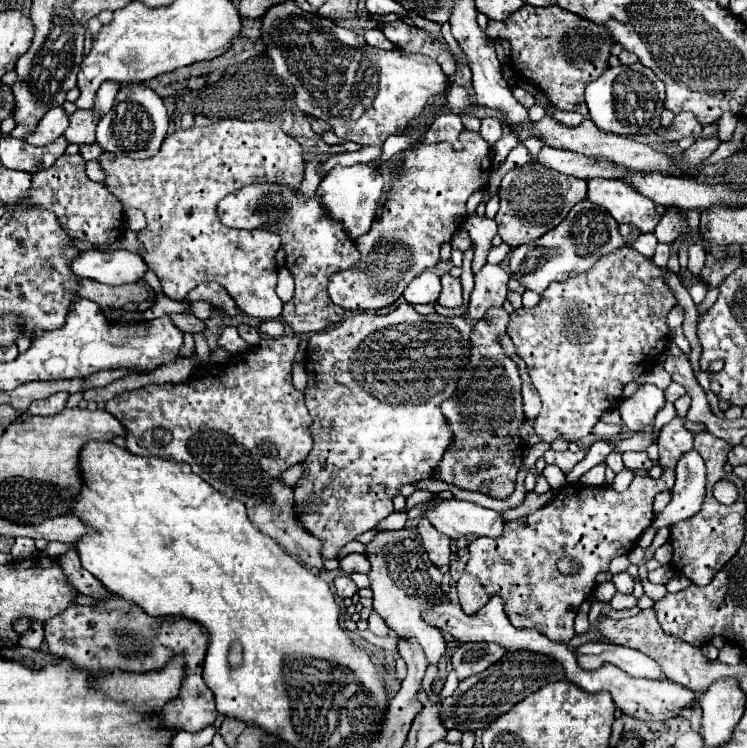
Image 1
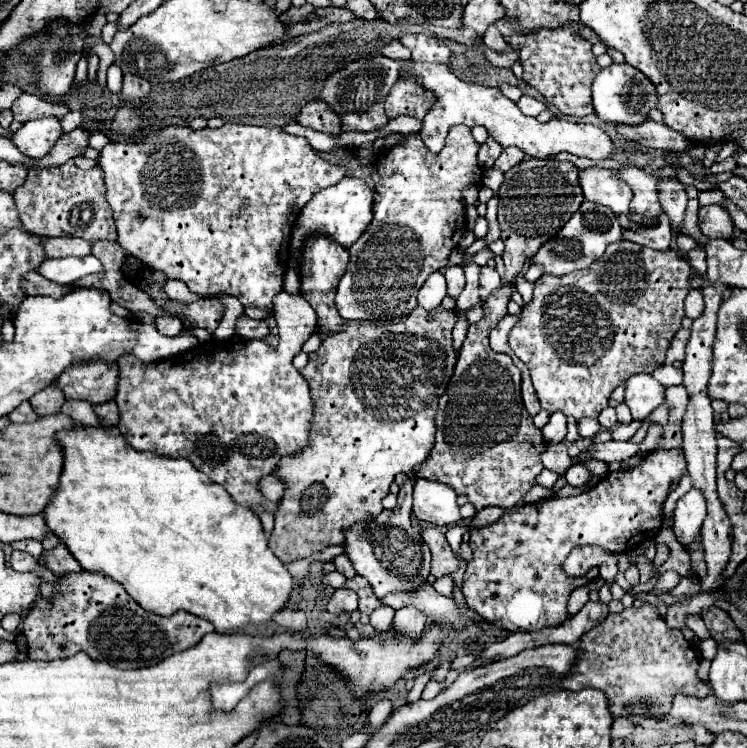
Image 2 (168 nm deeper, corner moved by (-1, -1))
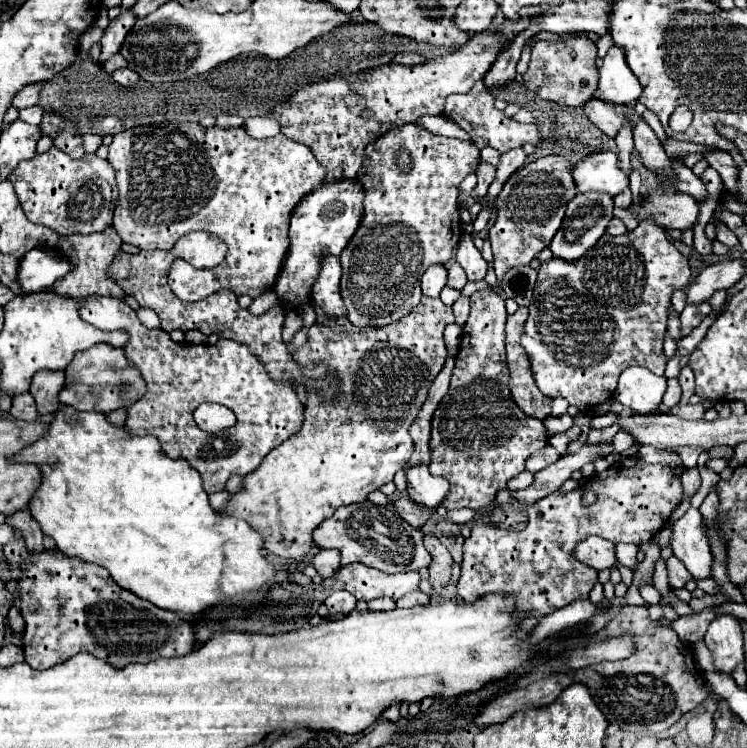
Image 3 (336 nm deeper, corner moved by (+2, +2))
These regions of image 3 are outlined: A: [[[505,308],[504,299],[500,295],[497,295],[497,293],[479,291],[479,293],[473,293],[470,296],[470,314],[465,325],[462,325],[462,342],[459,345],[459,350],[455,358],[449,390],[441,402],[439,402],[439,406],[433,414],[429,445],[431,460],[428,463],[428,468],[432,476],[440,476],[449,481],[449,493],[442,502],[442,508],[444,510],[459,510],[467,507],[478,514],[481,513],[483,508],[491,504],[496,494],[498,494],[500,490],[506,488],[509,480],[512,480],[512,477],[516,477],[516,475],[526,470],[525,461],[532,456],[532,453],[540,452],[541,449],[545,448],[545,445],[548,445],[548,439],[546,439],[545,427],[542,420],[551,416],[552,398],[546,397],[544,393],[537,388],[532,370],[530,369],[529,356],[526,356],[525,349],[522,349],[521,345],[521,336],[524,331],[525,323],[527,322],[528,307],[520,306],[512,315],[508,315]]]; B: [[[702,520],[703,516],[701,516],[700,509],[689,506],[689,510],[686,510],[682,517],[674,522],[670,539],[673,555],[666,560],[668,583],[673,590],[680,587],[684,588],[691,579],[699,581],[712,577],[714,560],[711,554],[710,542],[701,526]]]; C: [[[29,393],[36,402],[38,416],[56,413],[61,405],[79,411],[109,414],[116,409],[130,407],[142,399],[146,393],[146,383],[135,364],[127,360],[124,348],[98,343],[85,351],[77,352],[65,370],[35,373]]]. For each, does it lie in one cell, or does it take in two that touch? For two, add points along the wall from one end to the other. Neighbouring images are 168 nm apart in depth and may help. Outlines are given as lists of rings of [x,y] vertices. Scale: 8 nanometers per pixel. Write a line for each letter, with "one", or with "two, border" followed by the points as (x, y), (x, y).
A: two, border (507, 314), (503, 332), (510, 397), (529, 416), (541, 420)
B: two, border (673, 556), (676, 556), (684, 564), (686, 570), (693, 578)
C: two, border (64, 370), (64, 383), (57, 395), (58, 401), (61, 404)

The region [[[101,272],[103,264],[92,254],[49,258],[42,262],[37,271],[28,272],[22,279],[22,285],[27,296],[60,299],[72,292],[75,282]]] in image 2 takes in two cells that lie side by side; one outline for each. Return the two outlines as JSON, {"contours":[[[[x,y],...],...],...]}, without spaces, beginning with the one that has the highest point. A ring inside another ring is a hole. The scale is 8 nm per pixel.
{"contours":[[[[92,254],[82,257],[66,256],[44,260],[37,271],[43,279],[62,285],[74,285],[88,275],[103,272],[103,264]]],[[[30,271],[22,279],[22,285],[27,296],[49,296],[49,298],[60,299],[72,292],[74,285],[58,284],[52,280],[43,279],[38,271]]]]}

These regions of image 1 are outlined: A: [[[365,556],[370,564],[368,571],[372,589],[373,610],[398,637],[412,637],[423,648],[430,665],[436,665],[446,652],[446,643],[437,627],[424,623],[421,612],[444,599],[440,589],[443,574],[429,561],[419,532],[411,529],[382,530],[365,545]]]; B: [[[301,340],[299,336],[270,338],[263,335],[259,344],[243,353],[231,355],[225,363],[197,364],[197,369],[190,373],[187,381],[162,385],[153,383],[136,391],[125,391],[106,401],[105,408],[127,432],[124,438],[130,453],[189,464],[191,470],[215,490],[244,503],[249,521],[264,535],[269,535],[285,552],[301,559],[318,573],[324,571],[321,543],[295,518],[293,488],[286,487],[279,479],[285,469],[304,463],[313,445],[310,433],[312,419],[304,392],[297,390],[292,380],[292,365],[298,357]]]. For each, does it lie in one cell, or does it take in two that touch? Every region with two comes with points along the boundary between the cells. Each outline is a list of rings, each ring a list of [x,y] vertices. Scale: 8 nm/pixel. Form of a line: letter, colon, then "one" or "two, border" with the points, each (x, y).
A: one
B: one

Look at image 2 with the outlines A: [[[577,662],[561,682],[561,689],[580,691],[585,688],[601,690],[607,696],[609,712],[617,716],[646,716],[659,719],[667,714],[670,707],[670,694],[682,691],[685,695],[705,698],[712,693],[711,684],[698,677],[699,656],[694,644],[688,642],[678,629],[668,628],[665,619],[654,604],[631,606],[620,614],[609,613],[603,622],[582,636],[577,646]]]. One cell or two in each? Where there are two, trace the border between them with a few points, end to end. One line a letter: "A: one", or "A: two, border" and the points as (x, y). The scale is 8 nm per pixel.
A: one

